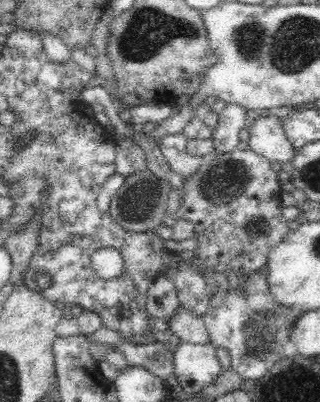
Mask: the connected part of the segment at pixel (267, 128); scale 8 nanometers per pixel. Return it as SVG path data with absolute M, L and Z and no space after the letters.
M271 114L254 121L249 120L247 126L250 129L250 149L269 162L291 163L297 150L286 137L282 123L282 120Z

